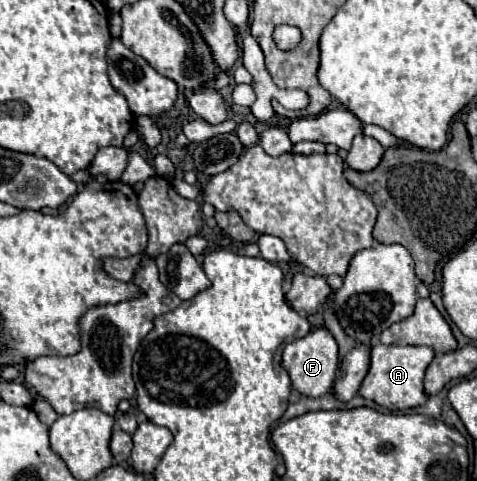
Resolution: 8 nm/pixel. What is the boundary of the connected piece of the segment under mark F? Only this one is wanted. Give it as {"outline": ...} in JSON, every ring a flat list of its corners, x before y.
{"outline":[[328,329,310,331,306,337,288,343,282,351,282,367,288,371,292,387,306,397,322,397,330,391,338,371,338,345]]}

